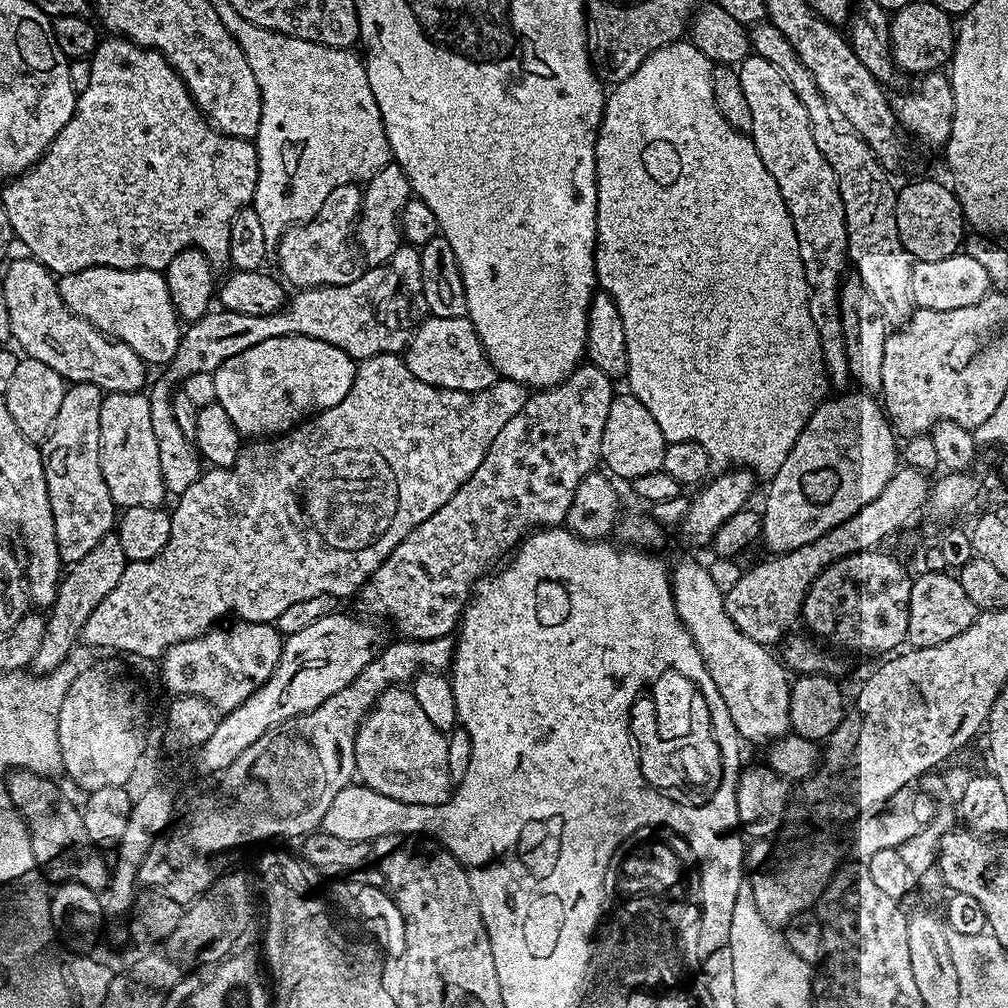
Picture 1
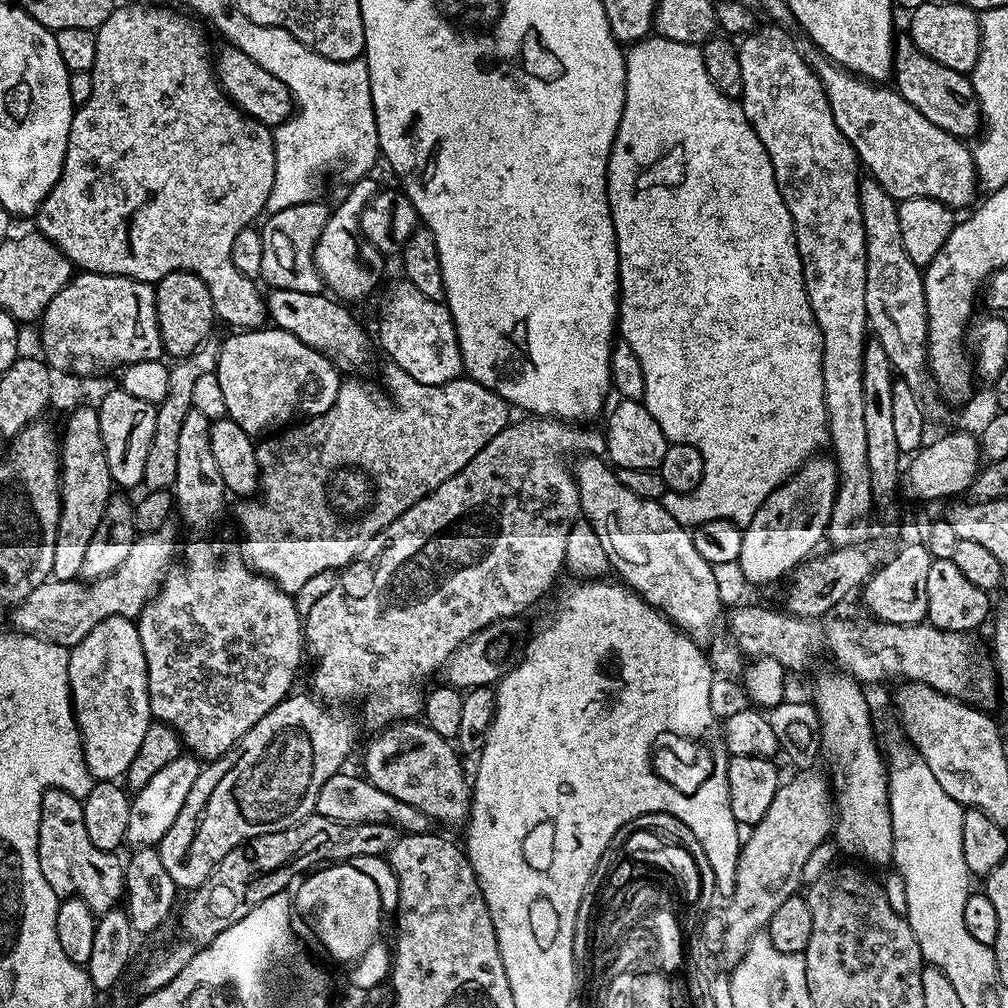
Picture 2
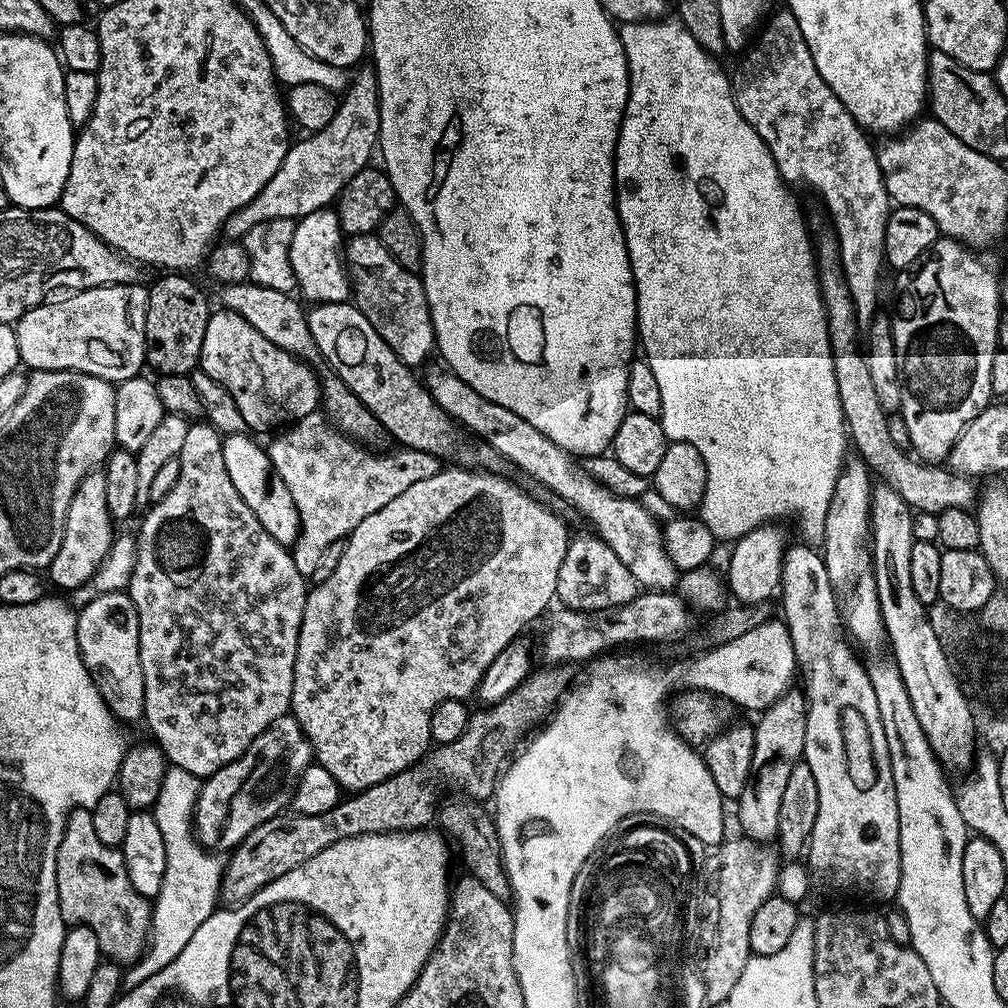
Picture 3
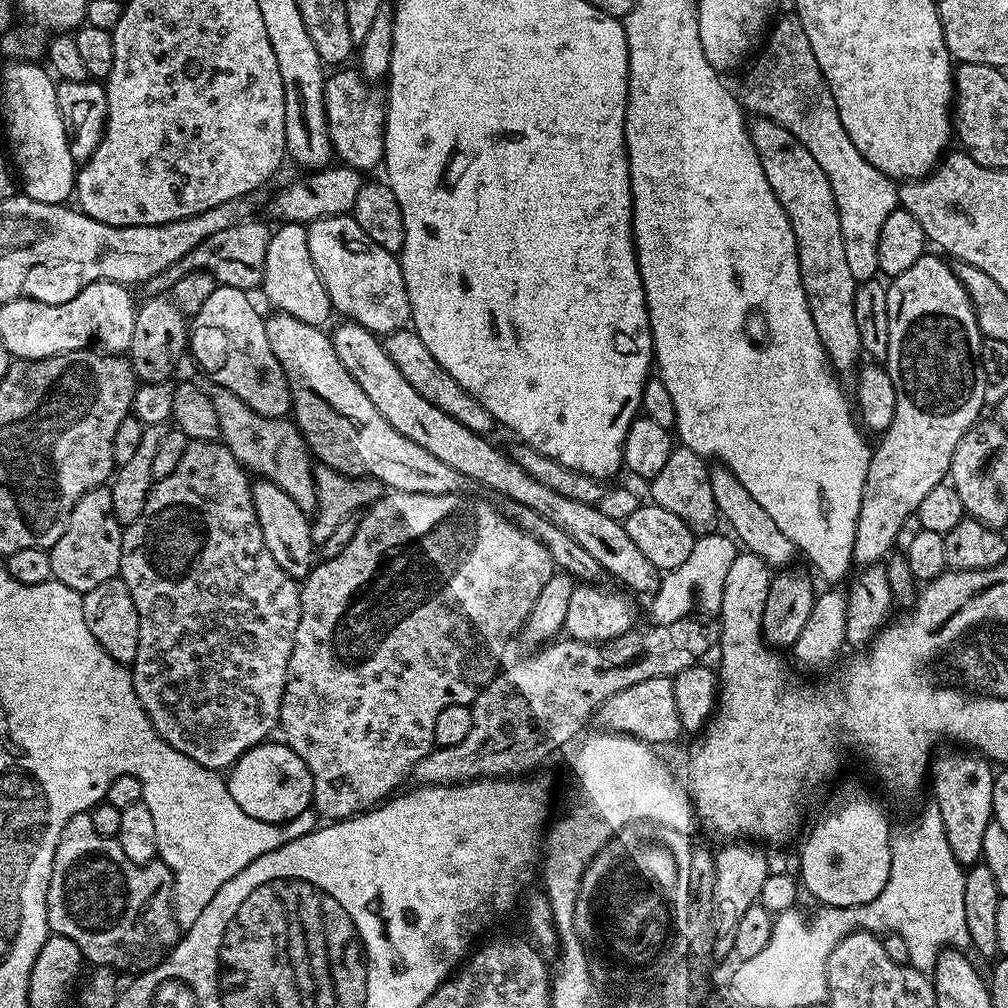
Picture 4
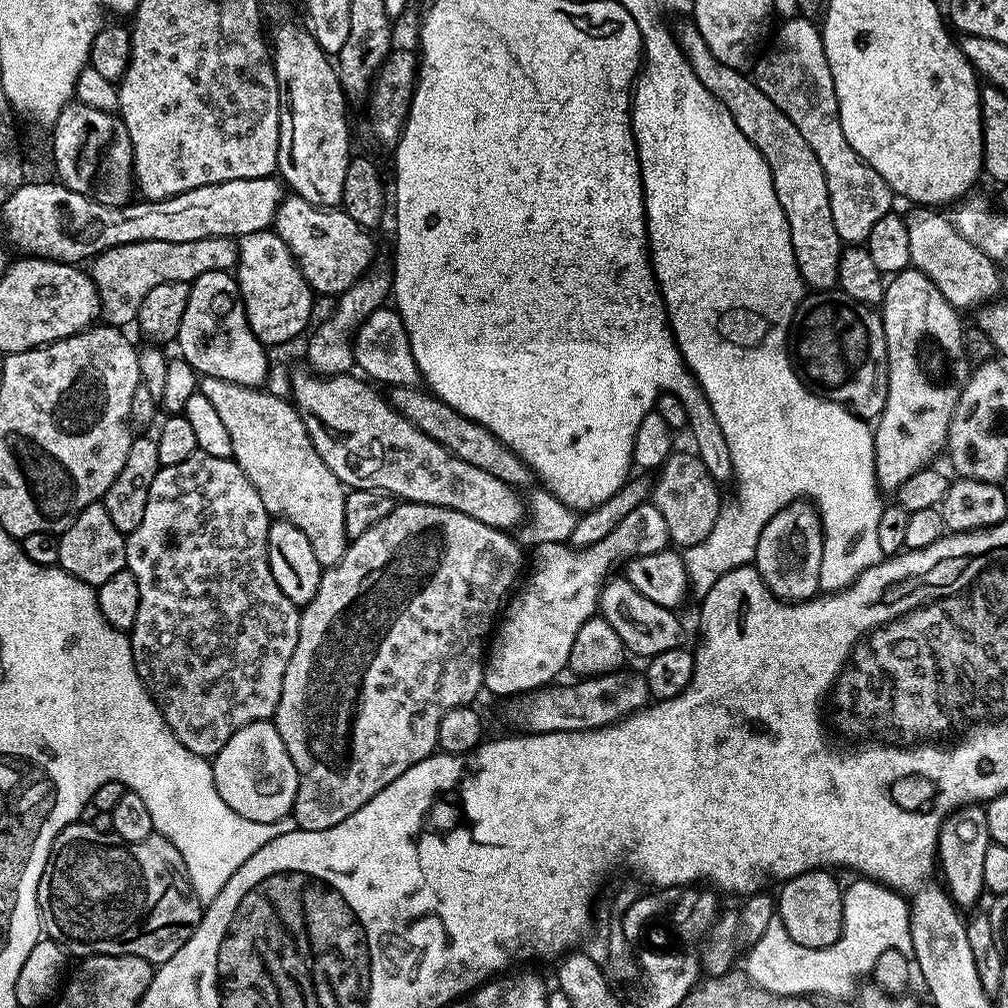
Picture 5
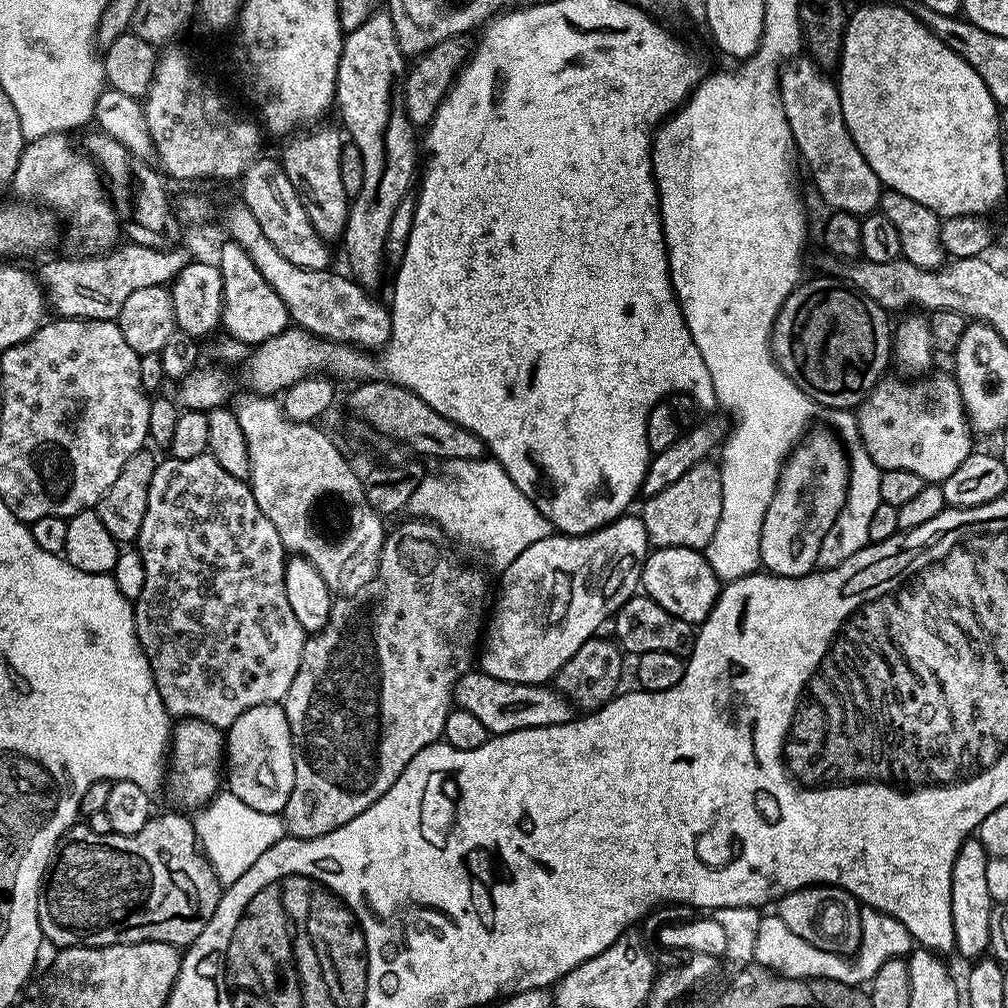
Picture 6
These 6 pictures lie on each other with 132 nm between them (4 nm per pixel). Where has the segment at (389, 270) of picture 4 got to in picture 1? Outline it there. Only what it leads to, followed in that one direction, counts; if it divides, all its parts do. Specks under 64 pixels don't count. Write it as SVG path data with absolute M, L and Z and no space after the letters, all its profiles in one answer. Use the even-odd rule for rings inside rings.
M421 315L408 333L398 352L400 361L426 386L434 386L451 392L469 392L489 383L490 371L483 363L468 321L460 316Z

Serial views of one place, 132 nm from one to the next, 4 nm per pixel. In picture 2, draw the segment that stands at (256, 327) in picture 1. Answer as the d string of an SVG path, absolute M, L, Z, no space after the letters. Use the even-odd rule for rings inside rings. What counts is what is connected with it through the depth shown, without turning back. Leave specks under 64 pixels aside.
M209 338L201 342L192 353L184 359L177 359L168 369L170 374L170 387L166 389L166 398L156 405L154 418L154 438L150 441L150 450L146 453L146 474L143 487L150 492L157 492L163 488L171 489L176 483L178 474L178 438L182 431L182 422L186 414L193 412L192 399L194 398L194 385L201 374L216 371L221 341Z

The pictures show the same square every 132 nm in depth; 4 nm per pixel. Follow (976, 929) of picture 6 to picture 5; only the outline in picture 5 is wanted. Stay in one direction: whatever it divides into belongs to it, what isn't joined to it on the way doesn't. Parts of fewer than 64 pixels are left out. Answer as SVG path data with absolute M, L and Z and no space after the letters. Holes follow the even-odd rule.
M969 802L949 814L940 828L936 847L938 866L942 872L944 870L944 878L948 882L946 890L953 903L964 910L974 907L979 902L980 895L985 895L986 892L982 873L986 850L992 844L990 826L986 824L986 818L987 811L979 803Z

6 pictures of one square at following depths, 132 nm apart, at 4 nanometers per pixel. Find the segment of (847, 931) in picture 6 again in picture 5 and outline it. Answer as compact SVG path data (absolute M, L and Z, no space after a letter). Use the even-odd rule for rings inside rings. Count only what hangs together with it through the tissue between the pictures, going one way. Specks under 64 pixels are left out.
M816 869L796 875L779 887L776 916L783 922L790 938L800 946L825 948L833 945L840 937L841 923L844 921L843 889L831 876L833 875L829 871Z

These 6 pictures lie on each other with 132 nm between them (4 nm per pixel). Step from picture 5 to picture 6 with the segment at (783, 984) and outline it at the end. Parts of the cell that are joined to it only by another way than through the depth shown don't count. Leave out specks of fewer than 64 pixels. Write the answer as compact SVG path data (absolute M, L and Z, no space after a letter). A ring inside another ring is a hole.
M865 907L861 911L862 936L860 948L849 959L837 953L827 953L810 942L803 941L791 933L777 914L763 915L759 922L754 946L753 961L762 968L770 968L773 972L783 973L794 979L817 980L830 978L834 982L846 982L857 986L867 985L878 974L884 963L907 957L913 951L914 941L911 934L894 918L877 908Z

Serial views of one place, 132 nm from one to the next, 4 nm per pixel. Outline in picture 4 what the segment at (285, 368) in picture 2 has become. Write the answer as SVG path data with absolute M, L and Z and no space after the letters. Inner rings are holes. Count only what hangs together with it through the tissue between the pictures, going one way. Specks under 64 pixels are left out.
M219 285L206 298L202 310L191 317L188 348L207 379L242 398L250 410L278 420L292 411L290 386L278 358L274 358L274 350L270 350L270 342L266 342L265 317L260 316L248 296L245 289Z

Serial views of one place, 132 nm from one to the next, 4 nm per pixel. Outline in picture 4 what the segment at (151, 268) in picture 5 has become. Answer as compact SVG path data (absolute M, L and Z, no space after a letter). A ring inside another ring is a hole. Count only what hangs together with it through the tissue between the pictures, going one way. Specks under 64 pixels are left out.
M245 219L243 222L230 226L218 234L210 234L206 242L194 246L186 258L182 258L174 266L170 266L165 272L160 272L150 281L146 288L152 294L167 293L188 272L208 272L215 278L217 285L225 284L231 288L245 290L259 289L264 282L266 270L266 246L270 246L272 232L260 220Z

